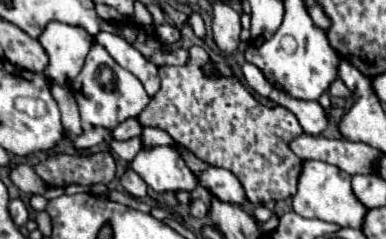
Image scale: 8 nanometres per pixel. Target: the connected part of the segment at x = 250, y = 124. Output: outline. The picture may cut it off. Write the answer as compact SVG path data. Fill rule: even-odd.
M194 45L188 49L186 65L158 67L160 91L150 99L150 103L138 115L140 123L144 127L160 127L168 131L178 143L190 149L198 159L206 161L212 167L224 167L232 171L244 185L248 201L254 205L266 203L272 199L278 201L278 199L292 197L296 193L296 183L302 169L302 161L288 147L288 143L294 137L302 135L302 127L294 117L294 113L290 113L286 107L280 107L280 105L276 107L262 105L234 75L222 77L222 75L202 73L202 63L210 63L210 57L202 47Z

